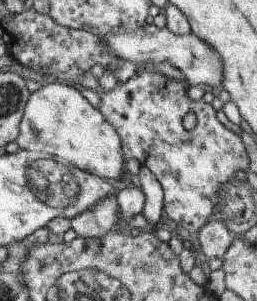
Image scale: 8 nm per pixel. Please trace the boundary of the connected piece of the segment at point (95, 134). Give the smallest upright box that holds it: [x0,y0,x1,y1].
[18,83,125,180]

